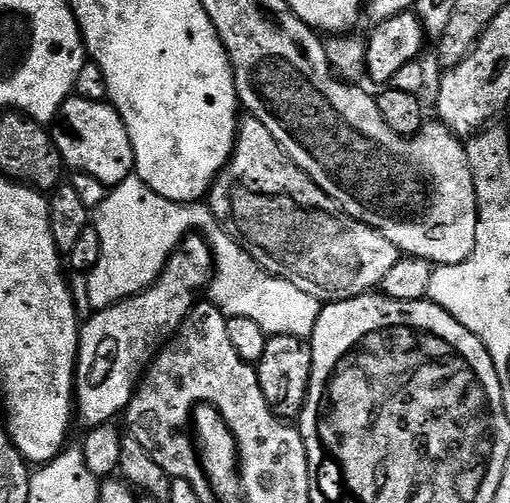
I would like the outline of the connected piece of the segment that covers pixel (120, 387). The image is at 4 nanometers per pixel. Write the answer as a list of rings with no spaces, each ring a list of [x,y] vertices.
[[[187,236],[182,239],[180,248],[166,259],[161,274],[139,294],[133,294],[106,310],[91,313],[90,319],[85,319],[78,335],[78,361],[76,363],[76,414],[86,421],[87,427],[105,426],[114,417],[121,415],[146,369],[154,361],[159,349],[170,341],[175,330],[182,324],[183,318],[195,305],[194,293],[205,287],[212,277],[214,256],[210,245],[201,236]]]

